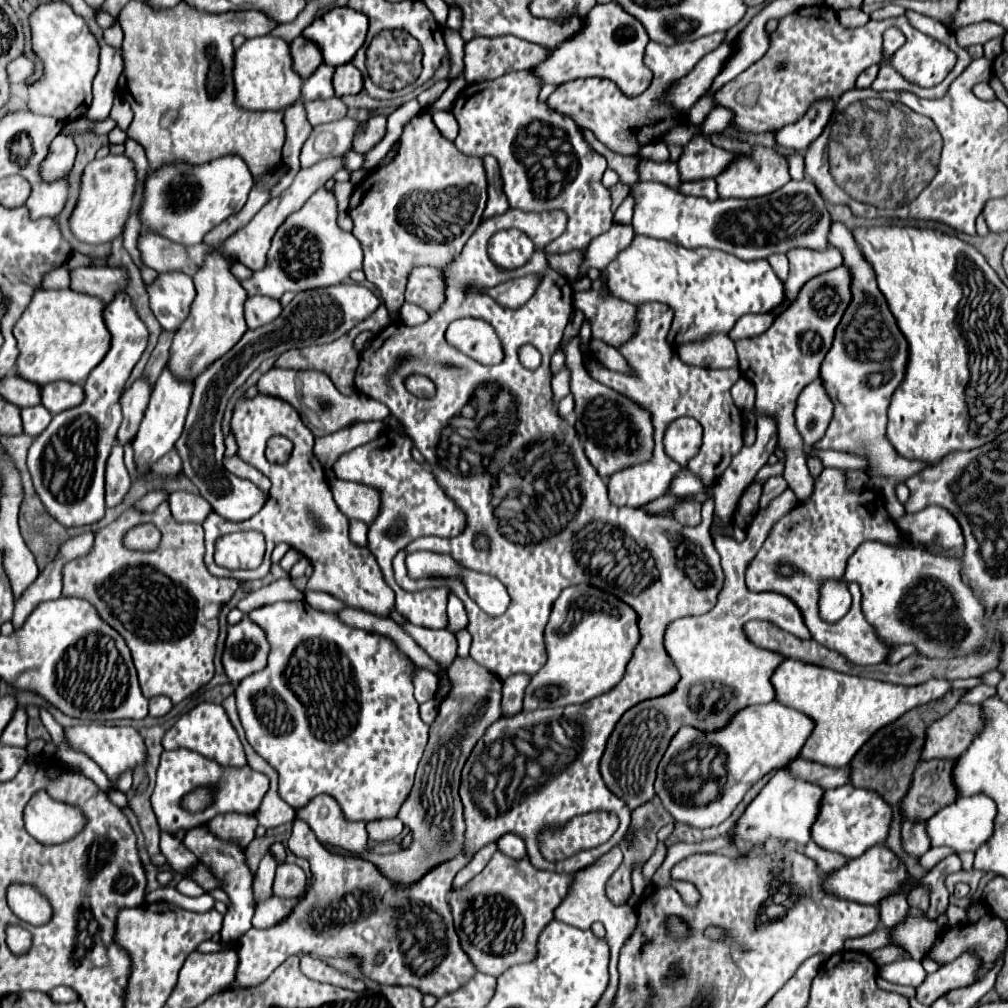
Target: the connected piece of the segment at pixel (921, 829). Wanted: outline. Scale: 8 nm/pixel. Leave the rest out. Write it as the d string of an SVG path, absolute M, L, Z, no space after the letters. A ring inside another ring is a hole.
M905 821L903 827L901 827L901 841L903 841L903 849L909 855L921 857L929 849L929 839L927 839L927 833L925 833L925 823Z

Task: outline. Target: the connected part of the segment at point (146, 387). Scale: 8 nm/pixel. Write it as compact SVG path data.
M137 379L127 391L123 391L123 395L121 395L123 421L121 421L121 427L117 433L117 439L121 445L135 439L135 433L137 433L137 427L147 409L151 391L153 391L153 387L151 387L149 379Z

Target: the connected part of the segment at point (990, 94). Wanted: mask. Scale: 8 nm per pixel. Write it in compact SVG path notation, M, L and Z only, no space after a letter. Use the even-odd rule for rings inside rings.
M981 82L975 85L973 93L982 100L993 100L996 98L995 93L988 82Z

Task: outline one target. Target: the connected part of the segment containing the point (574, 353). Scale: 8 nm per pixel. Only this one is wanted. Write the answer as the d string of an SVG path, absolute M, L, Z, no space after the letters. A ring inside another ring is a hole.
M579 335L575 339L567 341L567 347L563 347L563 353L567 355L565 369L571 373L571 393L575 397L575 415L577 415L577 433L583 441L583 449L591 465L597 469L597 473L607 479L607 475L629 467L633 463L647 461L653 451L653 425L649 421L649 413L617 391L593 381L589 373L585 371L581 363L581 339Z

